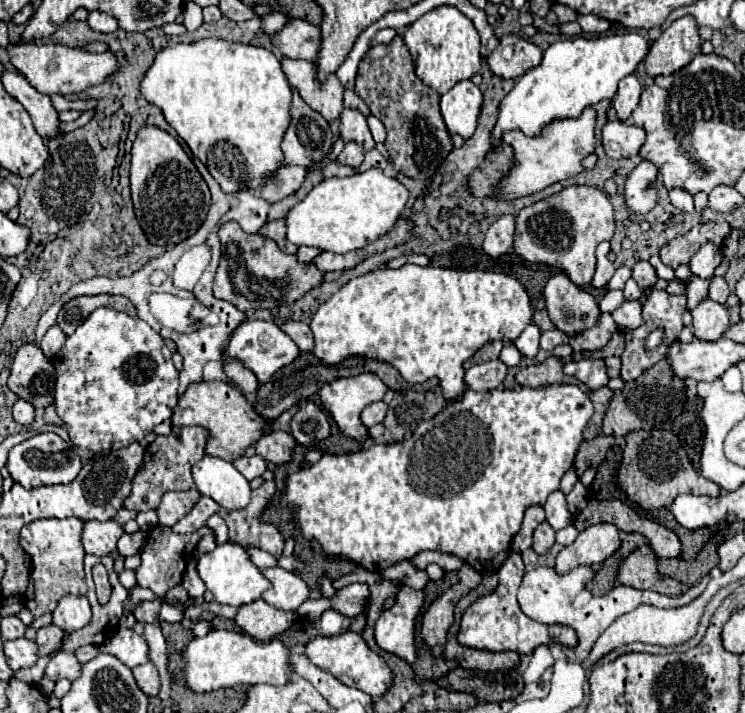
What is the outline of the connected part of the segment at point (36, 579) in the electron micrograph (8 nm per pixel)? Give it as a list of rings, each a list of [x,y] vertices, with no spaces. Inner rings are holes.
[[[65,518],[65,520],[35,520],[29,522],[21,528],[21,546],[25,552],[29,552],[33,570],[31,570],[31,582],[23,594],[25,606],[31,610],[33,616],[41,616],[45,612],[53,612],[55,604],[67,596],[67,594],[77,594],[85,596],[87,594],[87,584],[85,584],[85,572],[83,572],[83,542],[81,542],[81,532],[83,532],[83,520],[79,518]]]

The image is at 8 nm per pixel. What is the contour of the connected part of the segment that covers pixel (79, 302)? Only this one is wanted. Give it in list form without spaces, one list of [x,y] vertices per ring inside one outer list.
[[[77,296],[61,308],[57,324],[61,326],[61,330],[67,336],[71,336],[75,332],[75,328],[79,324],[83,324],[83,320],[87,320],[87,316],[97,308],[123,310],[123,312],[135,316],[135,306],[125,296]]]

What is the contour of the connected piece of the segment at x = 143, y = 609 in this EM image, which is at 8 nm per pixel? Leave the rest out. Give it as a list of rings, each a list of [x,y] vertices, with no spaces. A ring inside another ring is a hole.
[[[155,600],[155,602],[143,602],[139,608],[135,608],[135,618],[137,618],[139,622],[145,622],[145,624],[147,624],[147,618],[149,618],[149,620],[151,620],[151,618],[155,620],[155,614],[157,614],[159,606],[161,606],[159,600]]]

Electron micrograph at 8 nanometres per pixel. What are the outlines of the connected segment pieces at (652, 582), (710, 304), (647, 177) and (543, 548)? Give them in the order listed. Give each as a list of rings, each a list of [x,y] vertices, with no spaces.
[[[641,546],[627,556],[617,572],[617,580],[625,586],[639,590],[655,590],[667,596],[681,596],[681,582],[673,578],[663,578],[657,570],[657,556],[651,546]]]
[[[703,300],[693,312],[693,334],[699,340],[719,340],[727,328],[729,328],[729,312],[725,306],[713,302],[713,300]]]
[[[641,160],[641,164],[635,166],[635,170],[625,178],[623,184],[623,198],[625,206],[633,214],[647,214],[653,208],[639,208],[639,206],[655,206],[657,204],[657,188],[655,188],[655,178],[657,178],[657,166]]]
[[[539,524],[533,534],[533,550],[537,554],[545,554],[555,544],[555,530],[549,524]]]

